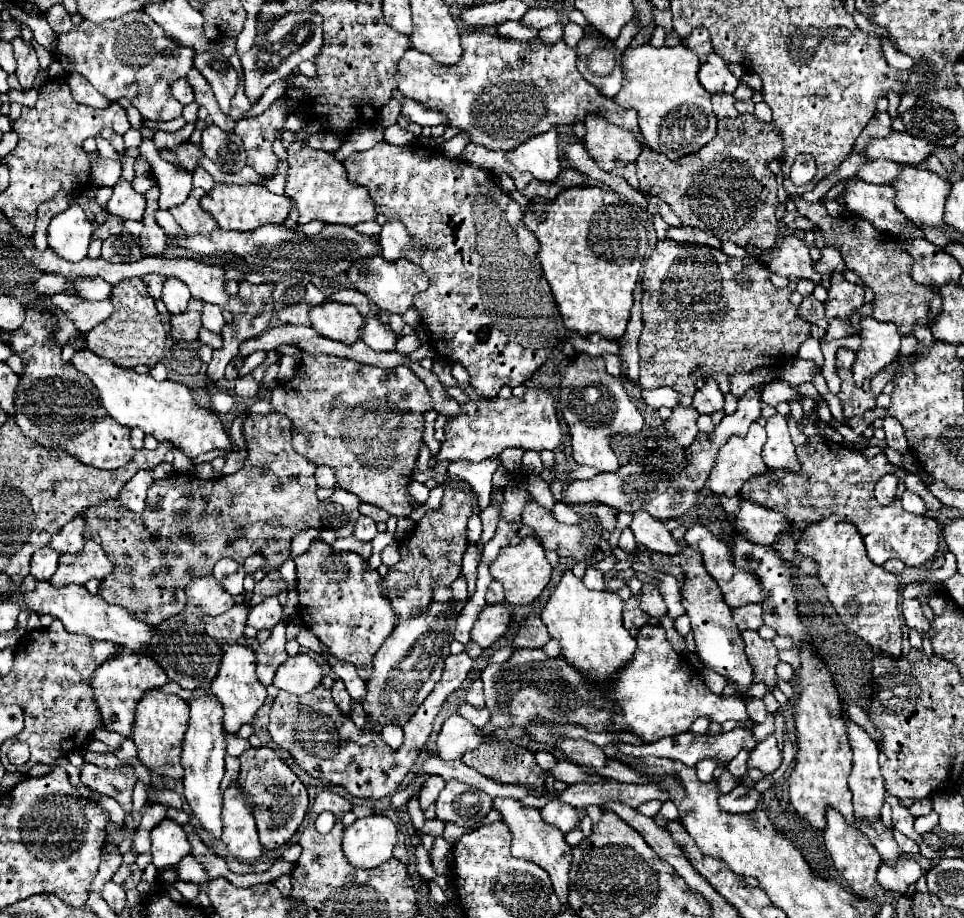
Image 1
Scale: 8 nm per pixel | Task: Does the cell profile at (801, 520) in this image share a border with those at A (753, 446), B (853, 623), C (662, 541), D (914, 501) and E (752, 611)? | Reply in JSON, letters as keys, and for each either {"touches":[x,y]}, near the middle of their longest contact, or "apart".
{"A":{"touches":[748,479]},"B":{"touches":[857,531]},"C":"apart","D":{"touches":[907,510]},"E":"apart"}

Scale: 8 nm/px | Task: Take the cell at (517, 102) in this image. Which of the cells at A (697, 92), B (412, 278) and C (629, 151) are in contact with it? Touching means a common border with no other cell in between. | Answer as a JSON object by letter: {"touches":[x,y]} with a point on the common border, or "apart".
{"A":{"touches":[630,108]},"B":"apart","C":{"touches":[610,121]}}

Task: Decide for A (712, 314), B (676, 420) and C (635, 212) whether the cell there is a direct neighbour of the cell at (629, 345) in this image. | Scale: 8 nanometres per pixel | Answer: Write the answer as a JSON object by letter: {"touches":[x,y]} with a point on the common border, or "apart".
{"A":{"touches":[640,331]},"B":"apart","C":{"touches":[627,323]}}

